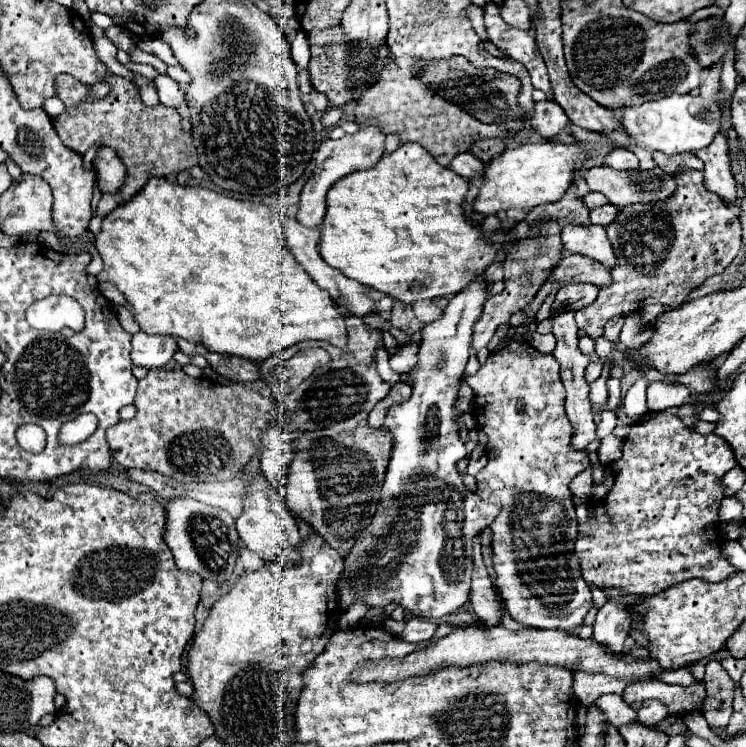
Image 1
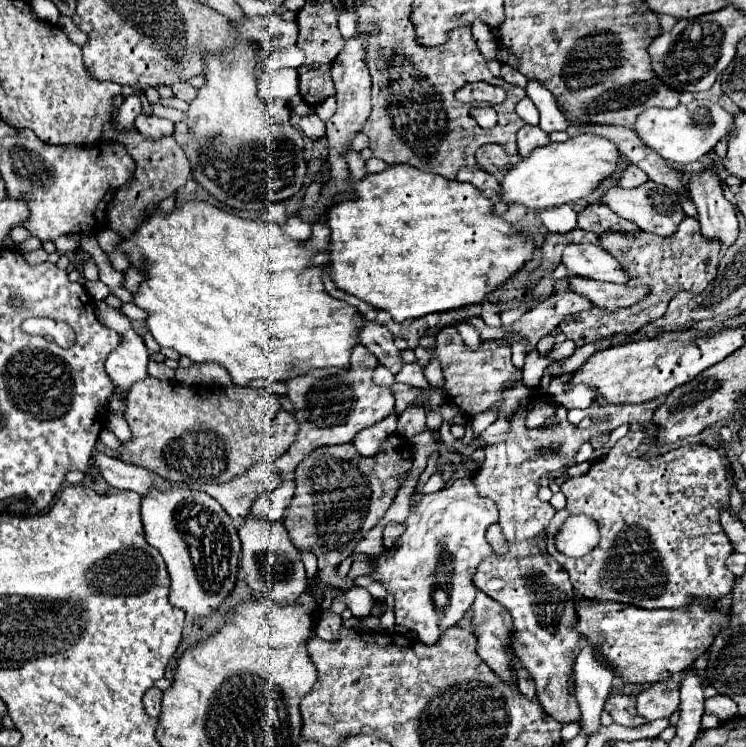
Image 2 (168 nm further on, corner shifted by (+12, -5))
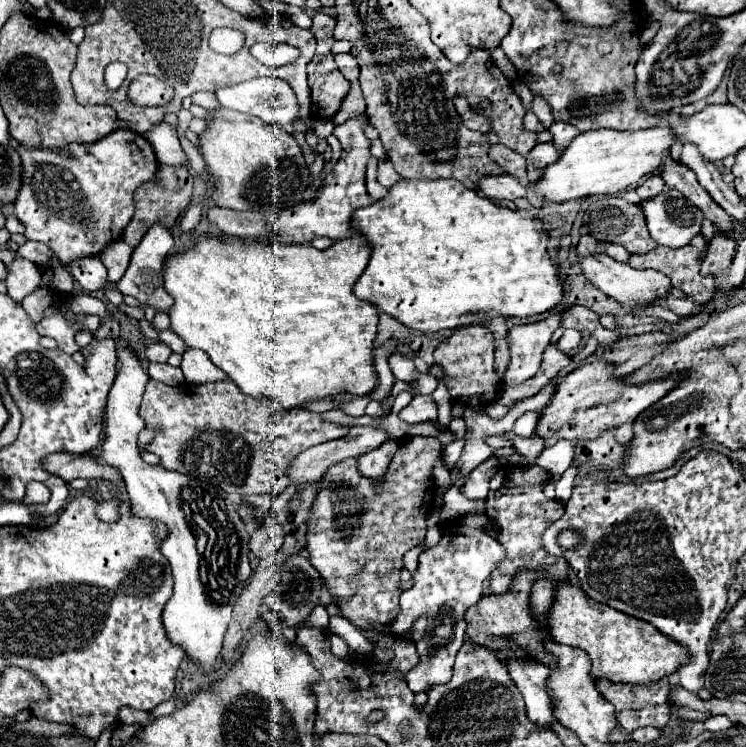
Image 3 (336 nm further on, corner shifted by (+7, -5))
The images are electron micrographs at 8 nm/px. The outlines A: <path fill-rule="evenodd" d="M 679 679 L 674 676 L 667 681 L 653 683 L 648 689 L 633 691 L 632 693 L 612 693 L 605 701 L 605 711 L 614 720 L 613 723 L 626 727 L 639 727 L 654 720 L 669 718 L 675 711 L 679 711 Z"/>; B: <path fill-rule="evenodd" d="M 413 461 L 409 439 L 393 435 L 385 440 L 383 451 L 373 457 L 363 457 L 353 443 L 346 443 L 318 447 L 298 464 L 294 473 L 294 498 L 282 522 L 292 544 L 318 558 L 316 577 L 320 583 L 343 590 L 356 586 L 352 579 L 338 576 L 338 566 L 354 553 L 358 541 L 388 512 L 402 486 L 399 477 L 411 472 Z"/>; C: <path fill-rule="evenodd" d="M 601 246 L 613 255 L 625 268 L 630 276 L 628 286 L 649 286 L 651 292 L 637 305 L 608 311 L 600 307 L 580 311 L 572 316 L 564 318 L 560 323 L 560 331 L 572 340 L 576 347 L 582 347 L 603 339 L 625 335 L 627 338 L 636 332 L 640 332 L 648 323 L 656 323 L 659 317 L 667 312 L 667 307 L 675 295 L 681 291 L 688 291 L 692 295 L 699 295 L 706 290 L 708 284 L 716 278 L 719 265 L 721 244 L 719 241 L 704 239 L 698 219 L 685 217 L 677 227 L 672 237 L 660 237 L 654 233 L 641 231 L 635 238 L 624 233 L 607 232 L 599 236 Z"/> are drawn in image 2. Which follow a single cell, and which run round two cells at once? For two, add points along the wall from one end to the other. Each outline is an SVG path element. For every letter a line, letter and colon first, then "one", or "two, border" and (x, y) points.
A: two, border (639, 693), (636, 696), (637, 712), (649, 721)
B: one
C: one

